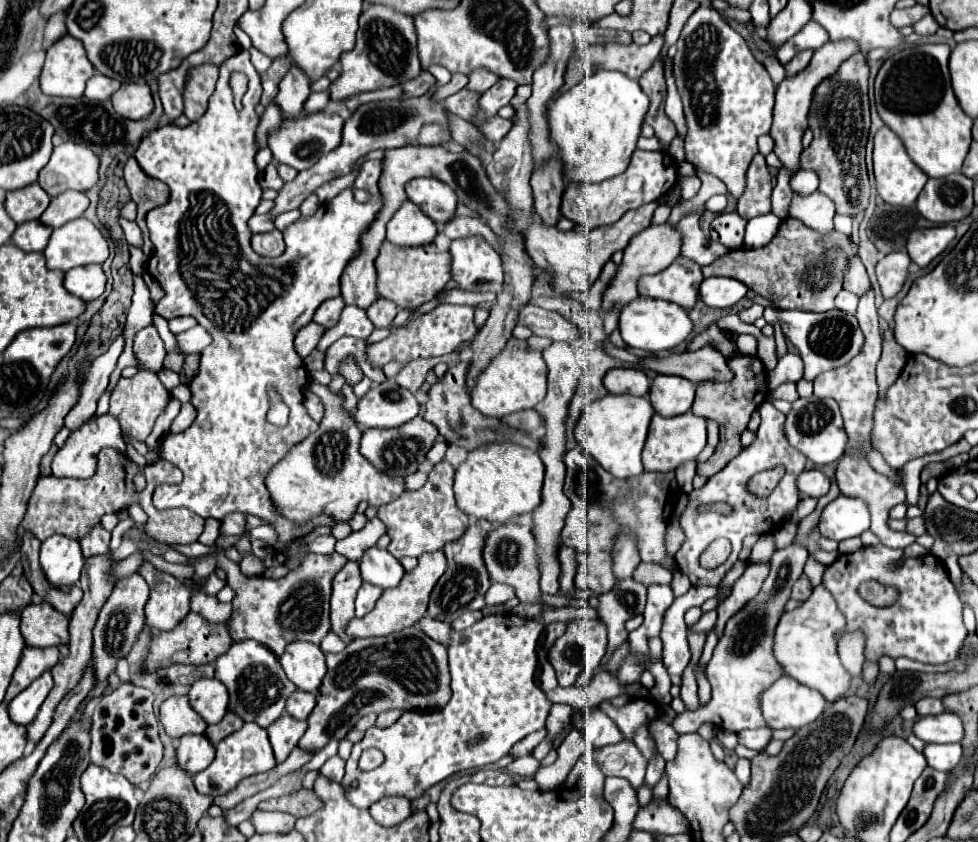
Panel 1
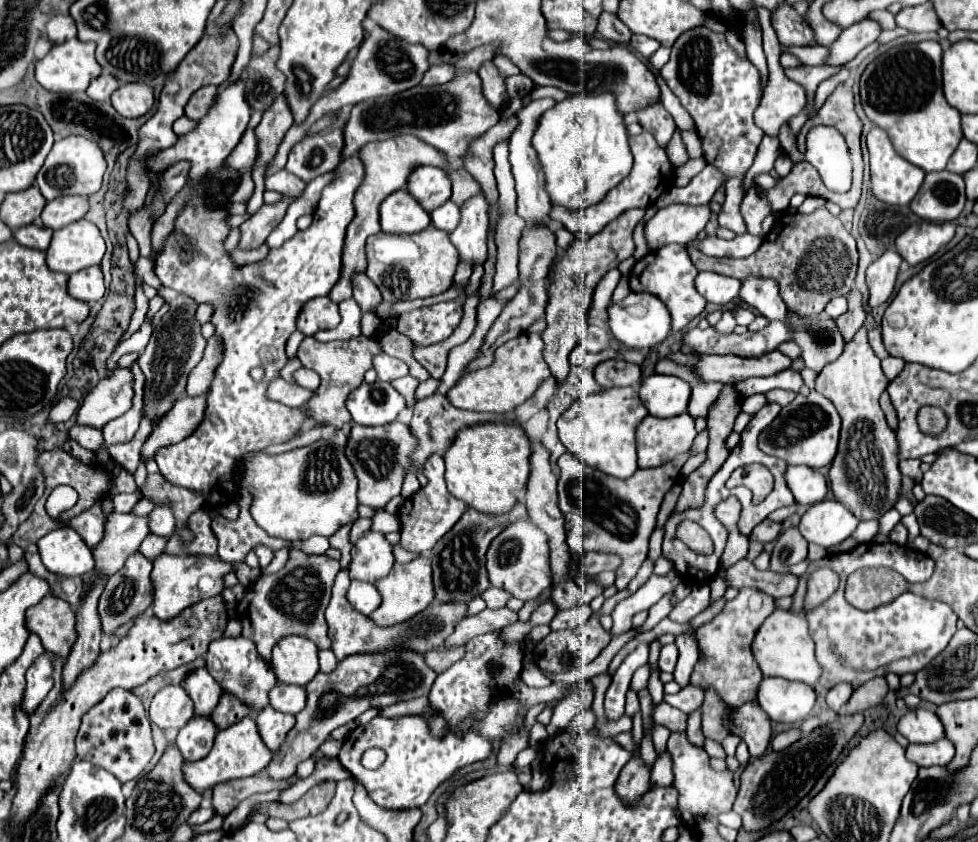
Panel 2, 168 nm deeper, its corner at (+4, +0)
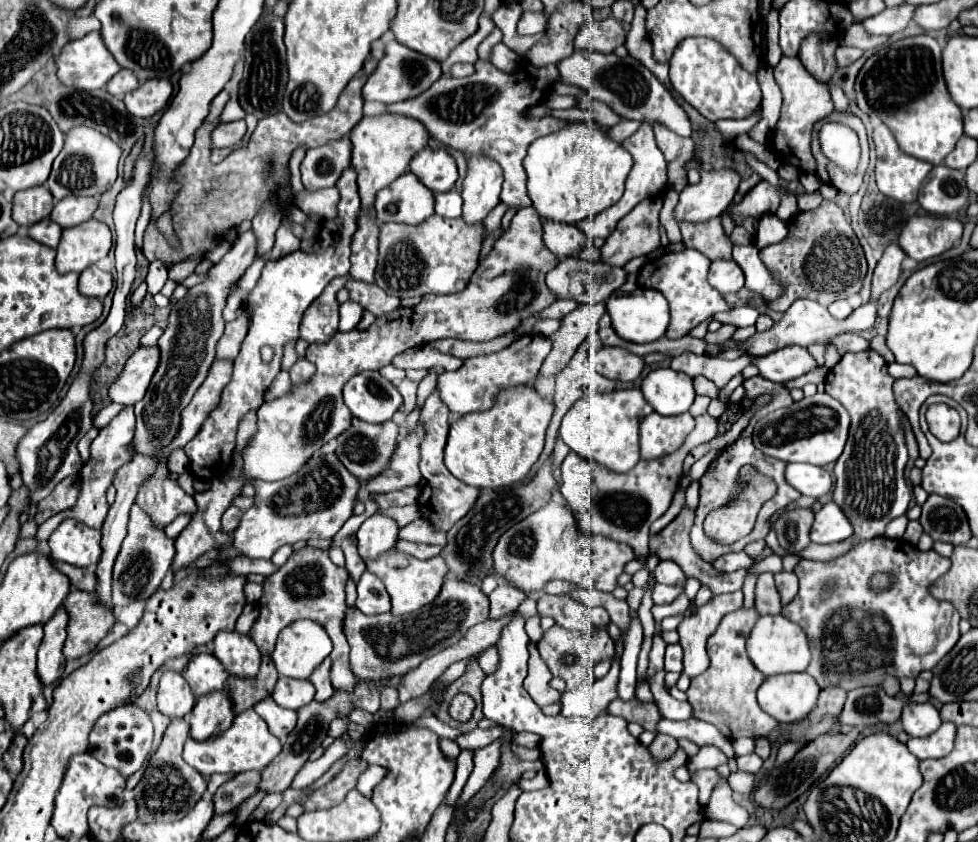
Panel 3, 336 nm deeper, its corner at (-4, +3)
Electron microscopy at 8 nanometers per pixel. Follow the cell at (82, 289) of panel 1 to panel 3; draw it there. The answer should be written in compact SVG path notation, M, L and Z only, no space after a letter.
M97 265L87 267L81 275L79 275L79 293L85 297L97 297L103 299L113 287L113 279L111 273L101 271Z

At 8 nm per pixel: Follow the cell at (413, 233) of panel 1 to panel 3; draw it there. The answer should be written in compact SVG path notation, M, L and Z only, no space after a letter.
M413 173L401 175L389 187L381 189L375 199L377 219L381 223L395 221L405 225L419 225L435 211L435 195L415 179Z

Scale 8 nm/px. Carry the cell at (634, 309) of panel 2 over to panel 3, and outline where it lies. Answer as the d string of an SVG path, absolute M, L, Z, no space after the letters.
M643 289L629 295L611 295L607 299L607 313L611 315L611 325L621 335L621 339L627 339L631 343L651 343L665 335L669 327L669 305L667 299L655 291L655 289Z

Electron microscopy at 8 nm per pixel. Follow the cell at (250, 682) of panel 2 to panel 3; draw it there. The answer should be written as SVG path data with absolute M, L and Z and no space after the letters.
M221 631L213 639L213 655L229 675L253 679L261 667L261 653L249 635Z

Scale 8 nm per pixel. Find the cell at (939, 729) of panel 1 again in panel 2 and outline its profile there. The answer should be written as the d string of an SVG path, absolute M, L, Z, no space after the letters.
M913 708L913 710L909 710L899 720L897 730L909 742L917 742L917 744L935 742L935 740L939 740L939 738L945 736L943 724L937 718L937 714L931 712L931 710L925 710L925 708Z

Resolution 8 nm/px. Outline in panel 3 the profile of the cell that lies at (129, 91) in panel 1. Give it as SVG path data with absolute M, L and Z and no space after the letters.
M149 79L141 83L135 91L125 95L125 107L137 117L151 117L161 111L171 97L171 83L167 79Z

